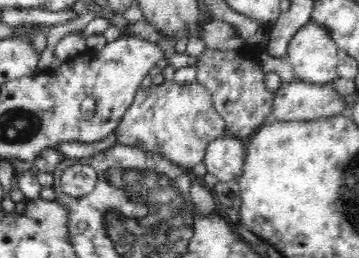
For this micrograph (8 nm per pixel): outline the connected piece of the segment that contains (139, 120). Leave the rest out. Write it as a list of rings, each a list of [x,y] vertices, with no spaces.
[[[164,80],[159,85],[149,84],[137,90],[132,105],[125,111],[113,133],[119,145],[156,152],[189,170],[202,162],[209,142],[225,136],[227,130],[205,86],[197,80],[185,84]]]

